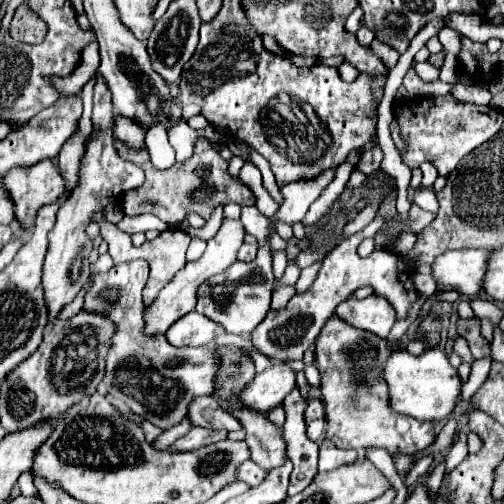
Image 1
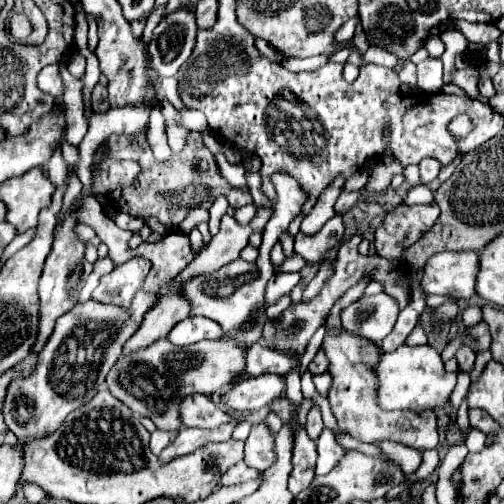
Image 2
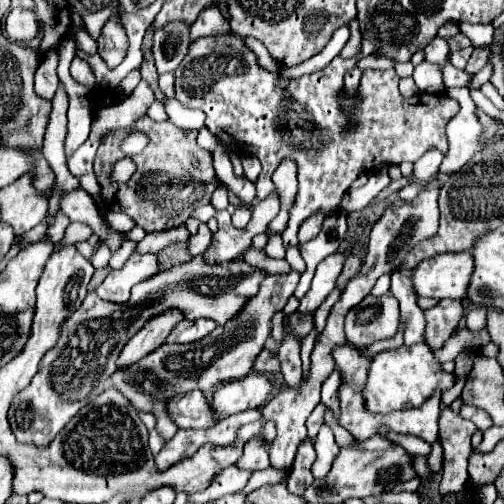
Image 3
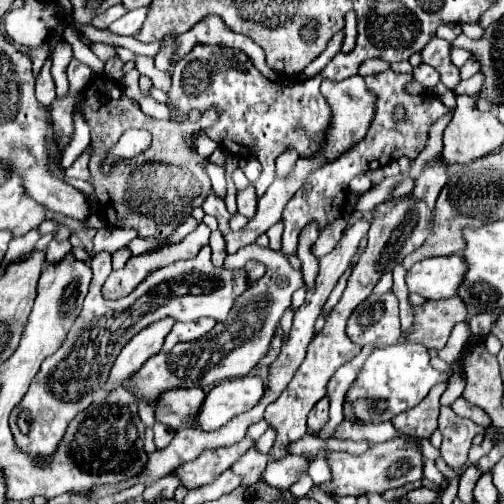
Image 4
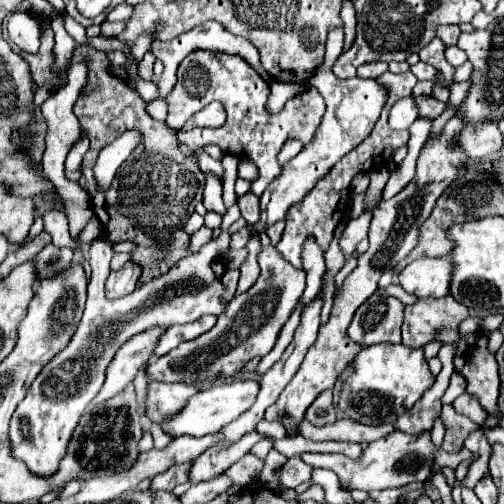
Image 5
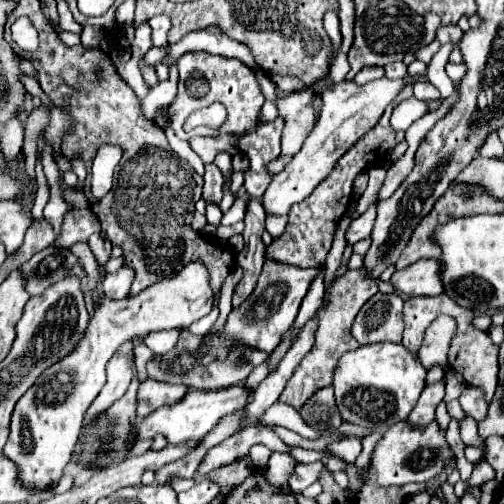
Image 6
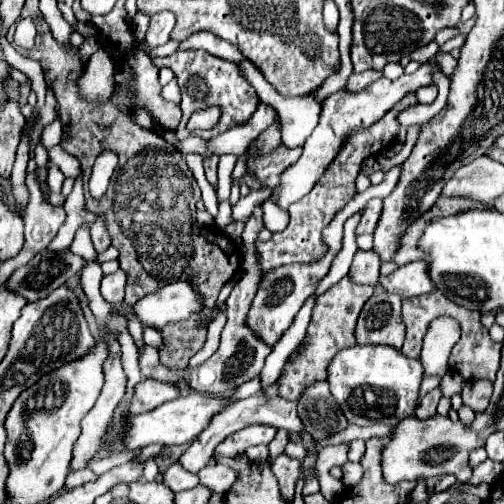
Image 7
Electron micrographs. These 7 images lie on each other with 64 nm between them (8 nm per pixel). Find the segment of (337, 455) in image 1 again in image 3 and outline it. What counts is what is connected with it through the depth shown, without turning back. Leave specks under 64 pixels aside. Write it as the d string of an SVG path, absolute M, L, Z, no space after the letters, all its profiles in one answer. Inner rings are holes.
M322 426L316 440L314 440L314 448L318 452L318 458L312 466L312 472L314 472L314 478L324 478L328 472L330 472L330 466L332 466L332 460L334 456L340 452L340 448L336 446L334 442L334 434L328 426Z

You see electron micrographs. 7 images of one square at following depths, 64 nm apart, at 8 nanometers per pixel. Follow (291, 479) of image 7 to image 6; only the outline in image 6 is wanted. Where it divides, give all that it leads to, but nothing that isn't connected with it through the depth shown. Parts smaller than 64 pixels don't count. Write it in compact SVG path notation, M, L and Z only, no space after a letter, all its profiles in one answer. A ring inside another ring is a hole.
M272 452L264 468L264 476L272 486L286 490L288 476L294 466L296 466L296 461L288 453Z

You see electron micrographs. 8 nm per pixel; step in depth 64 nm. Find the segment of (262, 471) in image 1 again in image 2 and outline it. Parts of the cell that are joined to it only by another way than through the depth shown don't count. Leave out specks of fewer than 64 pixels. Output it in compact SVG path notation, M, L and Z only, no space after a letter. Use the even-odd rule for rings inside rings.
M240 461L224 474L224 478L220 480L220 486L238 484L238 482L246 482L246 480L256 480L258 476L260 476L260 472L256 468L250 468L250 466L246 466L244 461Z

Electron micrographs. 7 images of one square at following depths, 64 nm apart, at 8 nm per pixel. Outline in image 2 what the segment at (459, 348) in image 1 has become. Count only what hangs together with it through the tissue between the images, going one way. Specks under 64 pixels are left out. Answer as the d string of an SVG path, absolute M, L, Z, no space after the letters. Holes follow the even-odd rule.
M463 345L455 355L459 369L463 372L470 373L472 369L475 359L476 353L467 345Z

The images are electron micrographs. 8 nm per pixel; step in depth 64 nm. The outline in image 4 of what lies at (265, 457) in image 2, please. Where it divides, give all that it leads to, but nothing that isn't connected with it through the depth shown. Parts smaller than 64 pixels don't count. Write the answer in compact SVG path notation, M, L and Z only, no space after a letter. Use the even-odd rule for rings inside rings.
M256 446L248 448L248 452L232 466L232 470L240 476L244 476L244 486L256 484L258 476L264 472L268 464L268 454L262 454Z

